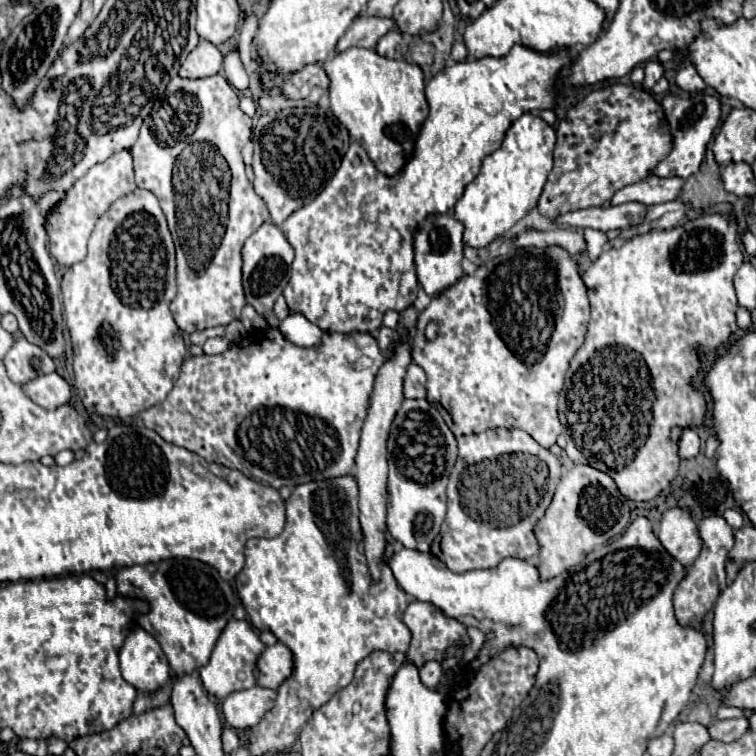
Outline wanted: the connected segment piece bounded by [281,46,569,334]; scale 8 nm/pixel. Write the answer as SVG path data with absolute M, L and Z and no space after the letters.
M515 46L507 56L503 58L477 58L477 60L465 60L465 62L455 62L451 66L445 66L441 72L437 72L425 86L425 96L427 96L427 102L429 102L429 116L425 118L425 122L421 124L419 128L419 134L417 134L417 142L413 146L413 152L411 156L407 158L407 162L403 164L403 168L395 174L395 176L387 176L383 172L379 172L375 168L375 164L371 162L371 158L367 156L365 148L359 144L359 142L351 142L347 154L343 156L343 162L339 166L339 170L335 172L333 180L327 184L327 188L307 206L295 210L281 226L281 230L285 232L289 244L293 246L295 250L295 260L293 260L293 272L291 272L291 280L283 292L285 300L287 300L287 306L289 306L289 314L303 314L309 322L317 324L321 330L325 332L371 332L371 330L379 330L381 326L381 320L383 320L383 314L387 310L397 310L401 312L403 308L407 308L407 304L413 304L415 296L417 296L417 290L419 290L419 282L417 282L417 272L415 272L415 248L413 248L413 238L415 238L415 232L423 226L425 218L429 214L447 214L455 202L459 200L459 196L463 194L465 186L479 174L479 166L481 166L481 160L483 156L495 152L495 148L499 148L499 144L503 142L503 136L507 132L507 128L511 126L511 122L515 118L519 118L521 114L529 112L529 110L545 110L545 108L553 108L555 104L555 76L557 72L569 64L569 52L555 52L555 54L539 54L539 52L533 52L525 46Z

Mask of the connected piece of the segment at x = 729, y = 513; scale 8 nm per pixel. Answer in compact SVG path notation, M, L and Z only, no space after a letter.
M725 510L725 512L723 512L723 518L727 520L727 524L729 524L733 530L737 530L737 528L743 526L743 514L741 514L739 510Z

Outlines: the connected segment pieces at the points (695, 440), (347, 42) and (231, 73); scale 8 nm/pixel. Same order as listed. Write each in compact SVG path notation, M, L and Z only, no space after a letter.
M685 428L679 438L679 456L681 458L695 458L699 454L699 436L691 428Z
M361 14L351 28L345 32L345 36L337 44L337 52L347 50L351 46L361 46L361 48L375 48L377 40L385 36L389 30L393 30L395 22L393 18L375 18L369 14Z
M235 50L225 56L225 76L227 76L227 80L233 88L237 88L237 90L247 90L249 88L249 76L241 66L239 52L235 52Z

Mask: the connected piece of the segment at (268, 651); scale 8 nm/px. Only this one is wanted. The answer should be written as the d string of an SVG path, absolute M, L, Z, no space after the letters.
M279 642L275 646L267 646L257 660L257 684L271 690L279 688L279 684L291 674L291 664L293 656L287 646Z

